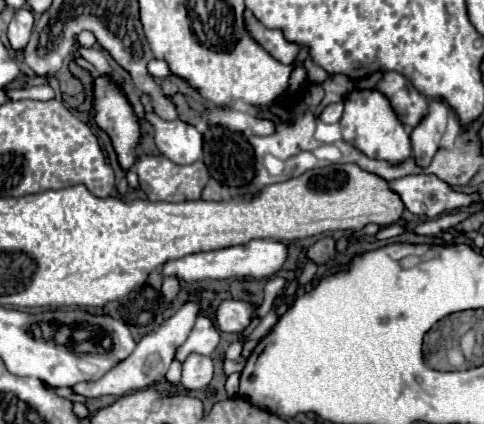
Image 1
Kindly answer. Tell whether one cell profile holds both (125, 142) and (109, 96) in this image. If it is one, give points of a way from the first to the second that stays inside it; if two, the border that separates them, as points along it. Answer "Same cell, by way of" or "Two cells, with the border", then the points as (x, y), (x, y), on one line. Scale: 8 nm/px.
Same cell, by way of (120, 119)

